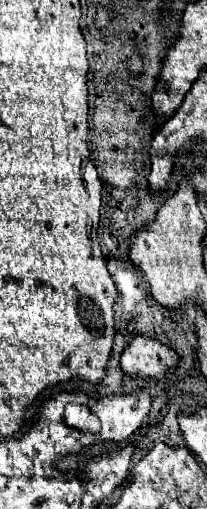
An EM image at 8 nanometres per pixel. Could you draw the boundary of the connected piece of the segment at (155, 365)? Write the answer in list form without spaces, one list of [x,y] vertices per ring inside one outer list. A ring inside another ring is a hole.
[[[135,333],[121,353],[121,369],[131,377],[149,377],[165,381],[167,369],[177,365],[177,353],[173,347],[161,343],[155,337]]]

